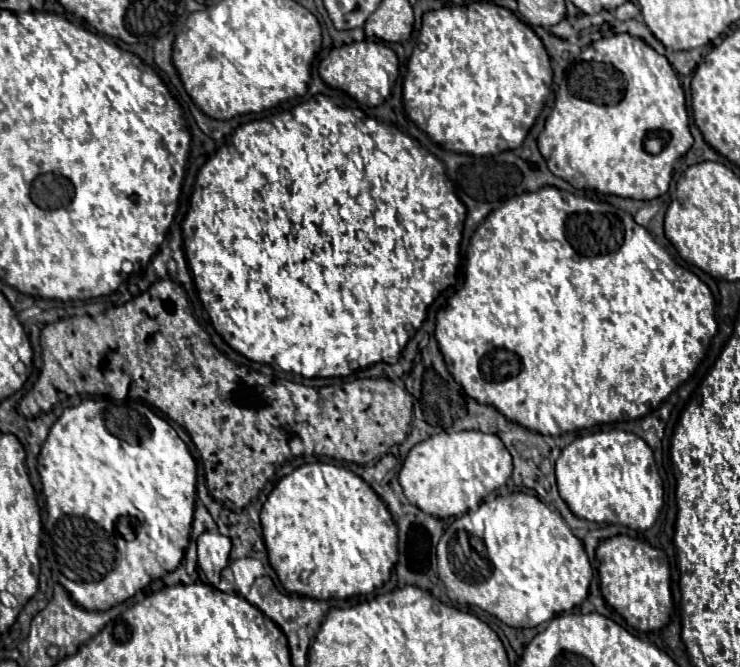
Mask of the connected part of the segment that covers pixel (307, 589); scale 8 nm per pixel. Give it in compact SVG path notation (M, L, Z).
M313 462L303 464L289 476L281 478L263 504L261 524L269 564L287 592L315 600L371 594L389 580L397 563L397 524L393 522L389 508L361 476L345 466Z

